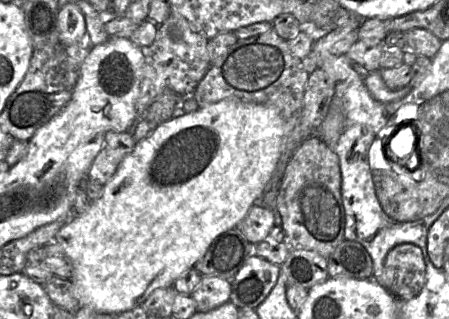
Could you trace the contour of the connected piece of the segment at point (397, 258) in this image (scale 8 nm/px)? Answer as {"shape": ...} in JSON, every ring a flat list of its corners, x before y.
{"shape":[[400,244,386,256,378,283,401,301,416,297,426,282,426,265,419,247]]}

